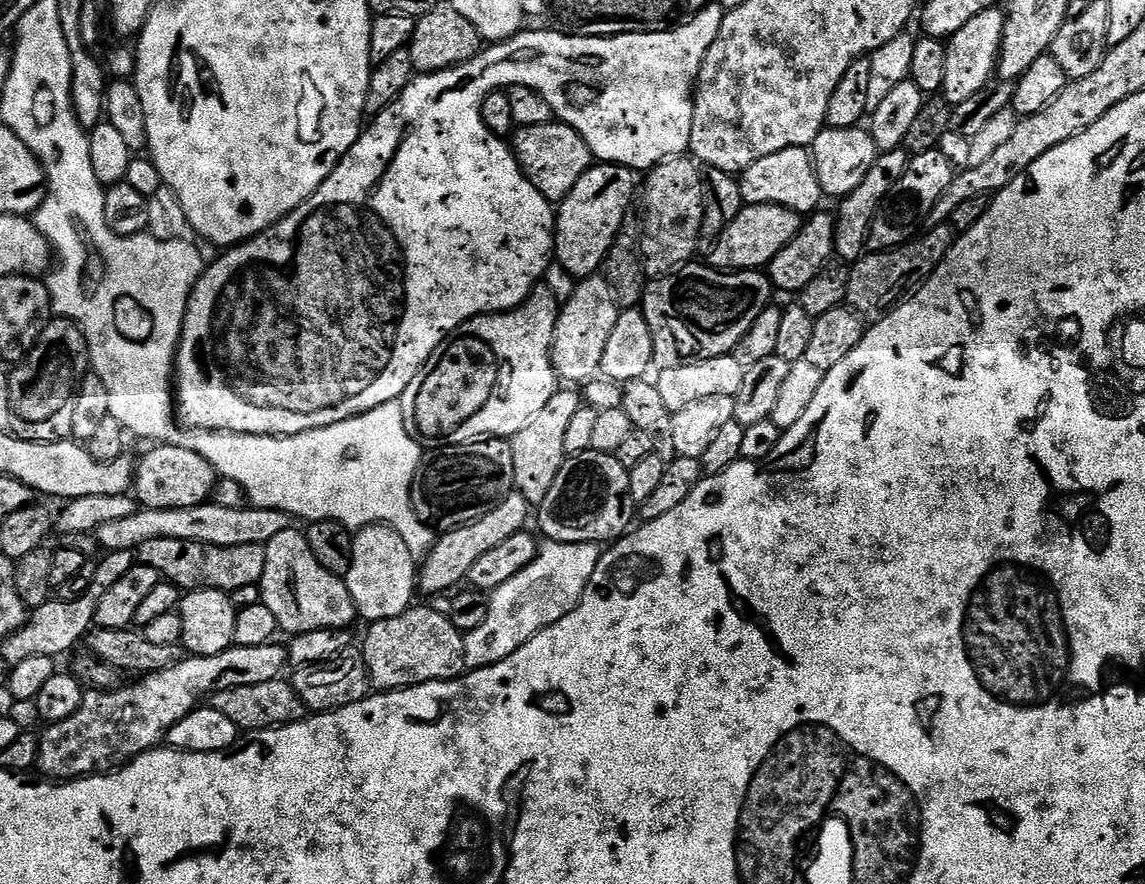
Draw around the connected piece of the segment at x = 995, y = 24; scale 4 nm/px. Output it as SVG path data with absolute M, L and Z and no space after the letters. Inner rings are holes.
M997 6L982 10L946 40L946 82L942 95L949 104L955 106L966 102L966 98L978 94L993 79L1000 58L1000 43L1004 37L1004 18L1006 12Z

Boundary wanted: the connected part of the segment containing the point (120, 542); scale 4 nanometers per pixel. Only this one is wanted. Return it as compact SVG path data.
M215 502L179 508L178 510L154 510L141 507L130 518L118 518L118 522L106 522L97 528L94 539L104 547L105 553L132 552L154 538L182 538L186 542L202 542L219 548L230 546L266 545L270 538L294 527L293 517L278 510L266 510L246 506L242 510L226 510Z

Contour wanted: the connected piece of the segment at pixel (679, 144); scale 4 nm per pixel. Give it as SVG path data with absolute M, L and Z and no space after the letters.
M714 2L695 13L688 24L674 30L664 28L658 32L596 36L596 44L608 44L608 48L572 48L572 58L564 60L568 84L560 84L560 80L544 80L544 64L540 64L540 80L520 80L516 84L542 94L542 98L550 102L553 117L578 130L597 161L621 164L633 170L651 170L663 160L683 157L689 151L695 79L700 74L707 50L718 36L725 11L721 3Z

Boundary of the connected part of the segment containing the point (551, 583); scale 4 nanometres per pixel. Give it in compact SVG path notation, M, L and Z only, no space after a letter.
M548 542L539 549L537 556L518 574L491 593L488 605L490 614L478 630L464 638L464 662L469 669L485 668L502 662L514 654L534 634L546 626L554 626L570 610L580 605L582 594L594 574L602 555L598 544L558 544Z

